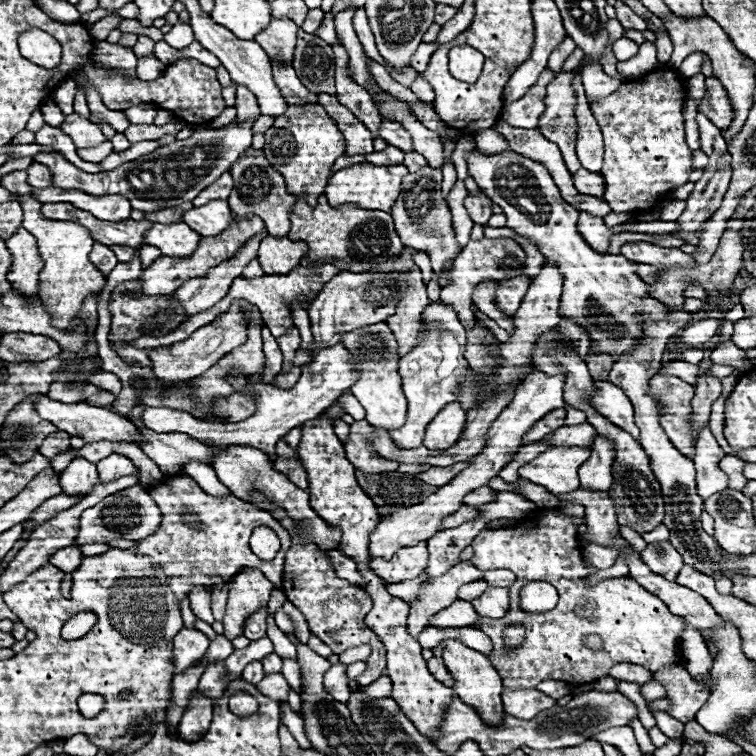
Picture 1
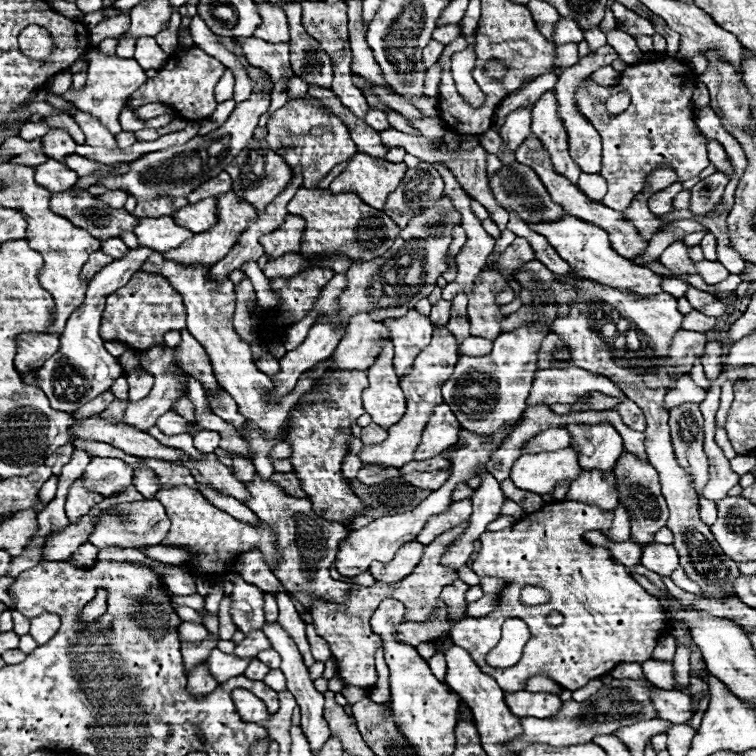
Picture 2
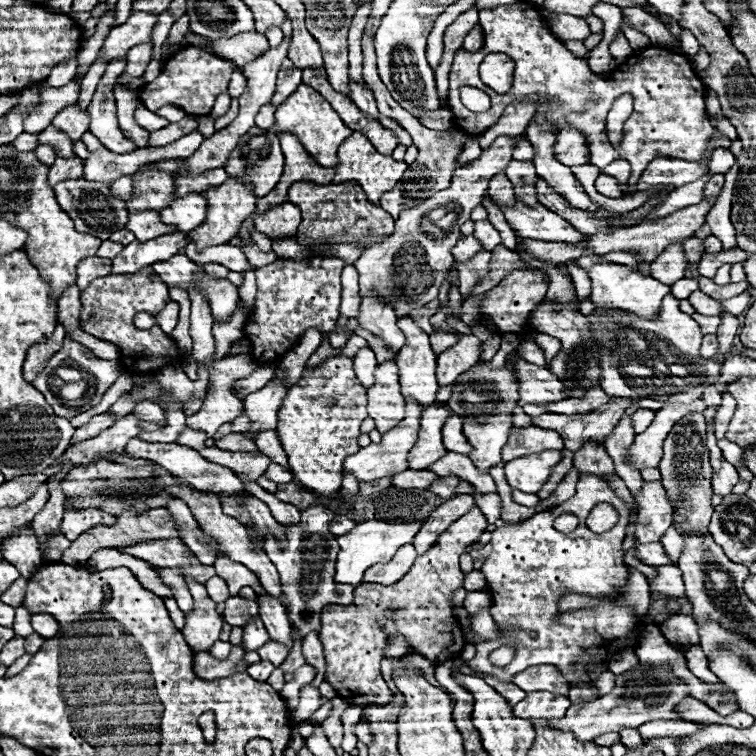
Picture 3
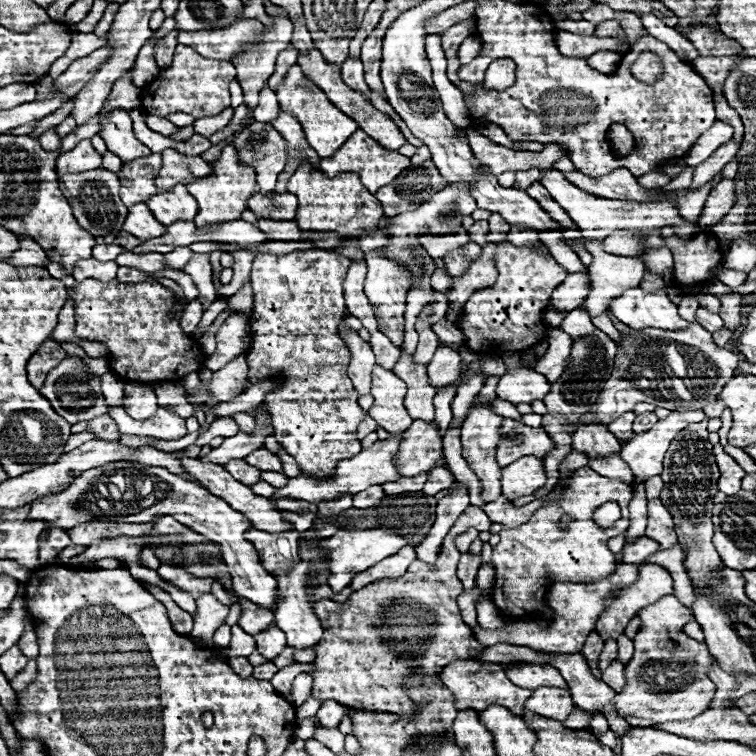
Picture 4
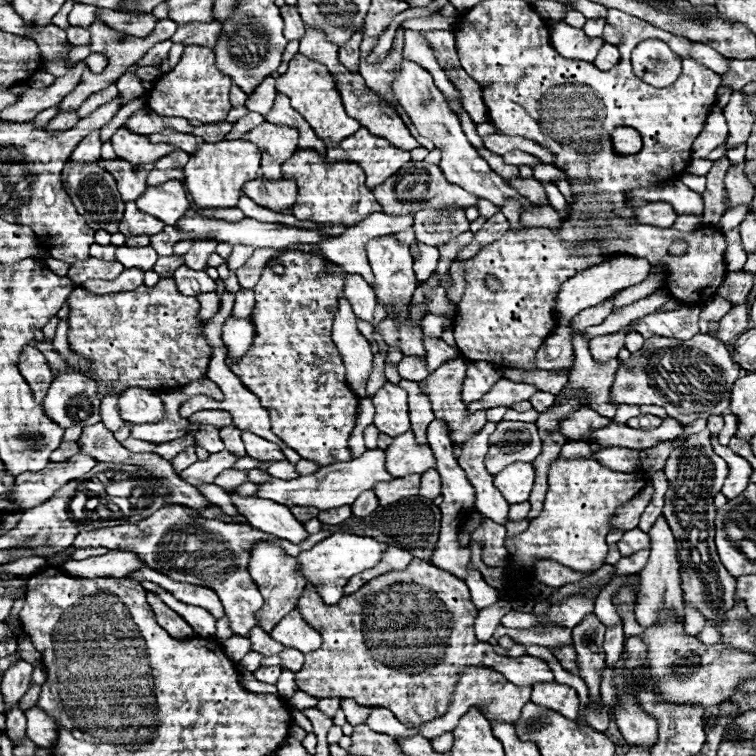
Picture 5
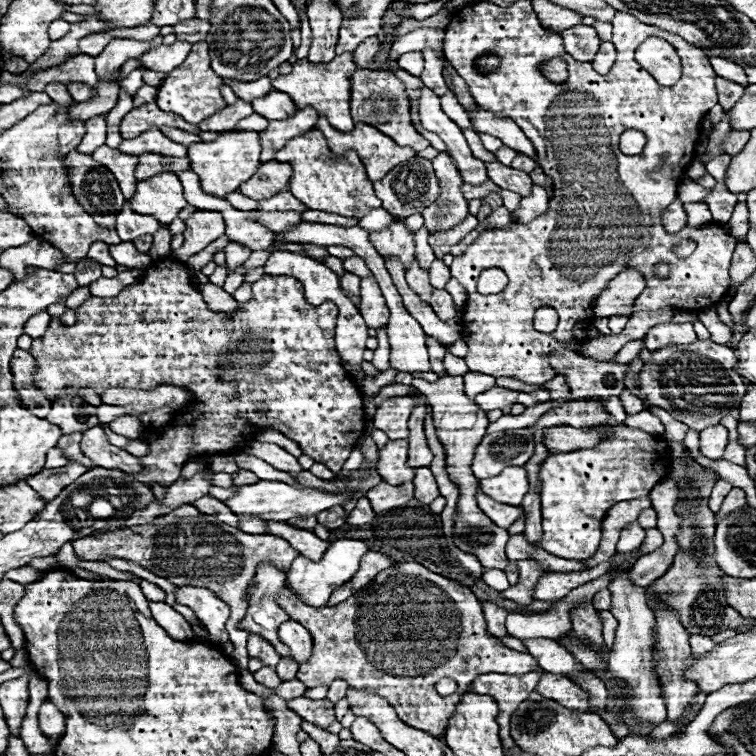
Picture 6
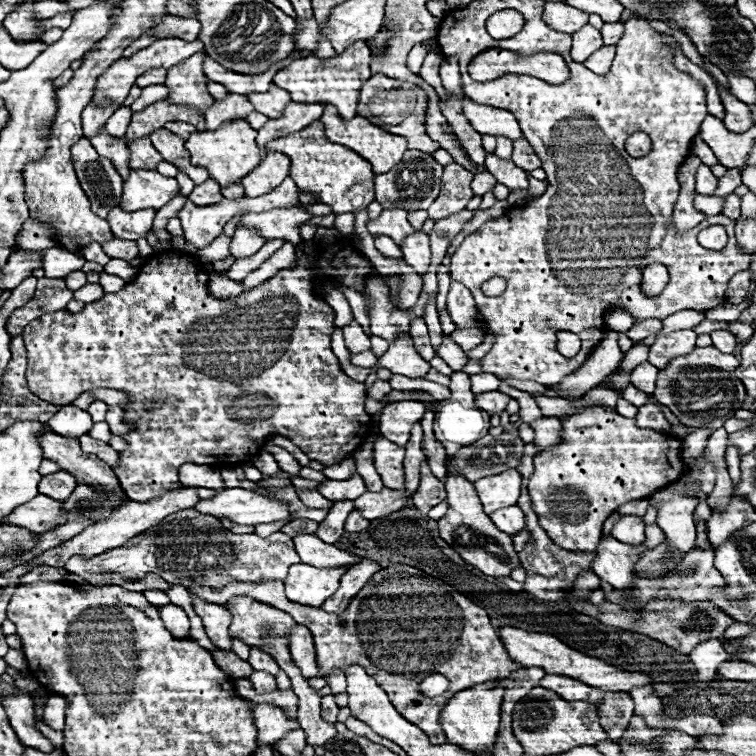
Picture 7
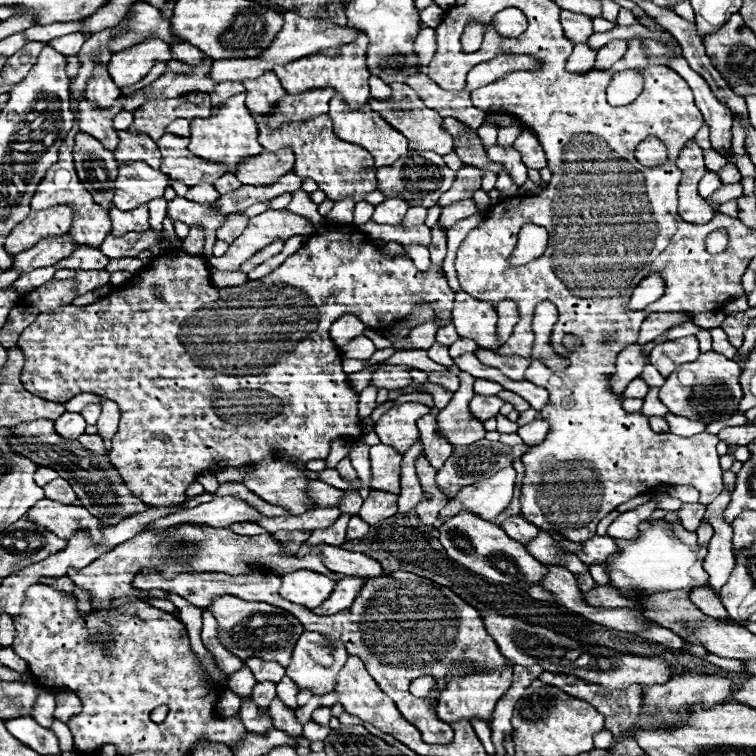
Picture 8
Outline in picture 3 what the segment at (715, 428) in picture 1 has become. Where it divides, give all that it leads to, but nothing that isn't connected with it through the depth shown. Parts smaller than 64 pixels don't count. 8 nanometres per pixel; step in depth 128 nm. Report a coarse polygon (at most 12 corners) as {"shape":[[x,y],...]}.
{"shape":[[722,438],[718,446],[730,464],[742,458],[738,444]]}

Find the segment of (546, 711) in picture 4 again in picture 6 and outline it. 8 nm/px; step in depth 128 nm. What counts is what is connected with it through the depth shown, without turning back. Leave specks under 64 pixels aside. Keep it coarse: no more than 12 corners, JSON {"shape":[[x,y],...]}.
{"shape":[[544,672],[536,692],[570,710],[588,694],[568,676]]}

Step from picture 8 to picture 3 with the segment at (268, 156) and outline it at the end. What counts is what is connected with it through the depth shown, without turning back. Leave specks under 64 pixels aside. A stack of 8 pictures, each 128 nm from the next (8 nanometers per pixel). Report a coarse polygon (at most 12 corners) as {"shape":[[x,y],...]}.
{"shape":[[286,202],[256,216],[256,230],[272,240],[292,238],[300,210]]}

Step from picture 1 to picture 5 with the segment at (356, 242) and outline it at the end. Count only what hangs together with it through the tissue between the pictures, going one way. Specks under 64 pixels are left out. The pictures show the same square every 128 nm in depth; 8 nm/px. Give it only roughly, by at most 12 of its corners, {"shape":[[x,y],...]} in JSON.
{"shape":[[298,150],[282,176],[298,186],[292,214],[354,226],[382,212],[358,164],[324,168]]}

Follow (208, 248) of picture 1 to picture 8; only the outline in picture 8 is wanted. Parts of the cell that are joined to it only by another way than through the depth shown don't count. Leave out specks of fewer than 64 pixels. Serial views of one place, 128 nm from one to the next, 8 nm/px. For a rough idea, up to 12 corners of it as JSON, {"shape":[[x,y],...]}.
{"shape":[[244,94],[190,120],[188,150],[234,172],[264,148]]}

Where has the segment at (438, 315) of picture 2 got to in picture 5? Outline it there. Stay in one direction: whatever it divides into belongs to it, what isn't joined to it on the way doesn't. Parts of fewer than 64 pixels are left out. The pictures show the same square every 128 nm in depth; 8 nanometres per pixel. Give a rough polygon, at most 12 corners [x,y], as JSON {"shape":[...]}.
{"shape":[[454,358],[420,382],[456,446],[487,423],[460,398],[468,360]]}

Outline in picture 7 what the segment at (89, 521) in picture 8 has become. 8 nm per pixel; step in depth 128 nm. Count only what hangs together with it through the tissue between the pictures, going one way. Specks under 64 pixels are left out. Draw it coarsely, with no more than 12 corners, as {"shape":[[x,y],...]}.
{"shape":[[44,494],[14,508],[2,524],[44,532],[64,524],[60,502]]}

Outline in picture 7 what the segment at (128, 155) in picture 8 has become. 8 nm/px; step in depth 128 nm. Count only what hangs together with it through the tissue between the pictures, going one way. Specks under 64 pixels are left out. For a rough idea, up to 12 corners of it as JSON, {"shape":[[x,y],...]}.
{"shape":[[148,138],[126,140],[132,170],[156,170],[164,158]]}

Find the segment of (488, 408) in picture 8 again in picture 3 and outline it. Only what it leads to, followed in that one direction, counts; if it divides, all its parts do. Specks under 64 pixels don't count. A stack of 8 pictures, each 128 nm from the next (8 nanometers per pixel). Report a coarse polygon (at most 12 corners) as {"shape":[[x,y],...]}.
{"shape":[[516,360],[520,406],[554,404],[568,388],[550,370]]}

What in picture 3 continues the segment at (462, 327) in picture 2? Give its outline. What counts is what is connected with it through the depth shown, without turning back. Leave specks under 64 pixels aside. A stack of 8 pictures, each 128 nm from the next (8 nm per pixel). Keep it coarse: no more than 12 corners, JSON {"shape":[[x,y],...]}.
{"shape":[[460,334],[438,356],[438,386],[450,386],[480,360],[480,340]]}

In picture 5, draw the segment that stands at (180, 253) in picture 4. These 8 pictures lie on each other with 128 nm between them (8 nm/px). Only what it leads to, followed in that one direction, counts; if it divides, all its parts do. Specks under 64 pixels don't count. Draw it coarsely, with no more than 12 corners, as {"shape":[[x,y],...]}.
{"shape":[[180,254],[158,258],[154,272],[160,278],[170,278],[184,264]]}

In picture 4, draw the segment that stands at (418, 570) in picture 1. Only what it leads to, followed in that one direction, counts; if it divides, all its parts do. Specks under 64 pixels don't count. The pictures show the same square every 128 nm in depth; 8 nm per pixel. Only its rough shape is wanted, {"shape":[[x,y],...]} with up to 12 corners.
{"shape":[[412,546],[360,572],[352,590],[384,578],[400,578],[416,560]]}

